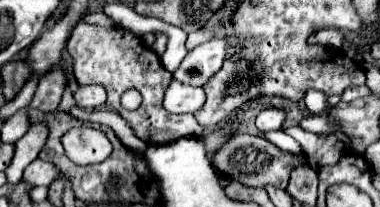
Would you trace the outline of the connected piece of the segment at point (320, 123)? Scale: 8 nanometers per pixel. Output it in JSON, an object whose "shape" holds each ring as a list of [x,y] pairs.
{"shape":[[[304,117],[300,121],[300,127],[306,129],[306,131],[312,131],[312,133],[332,133],[332,127],[334,123],[330,123],[332,119],[330,117]]]}

